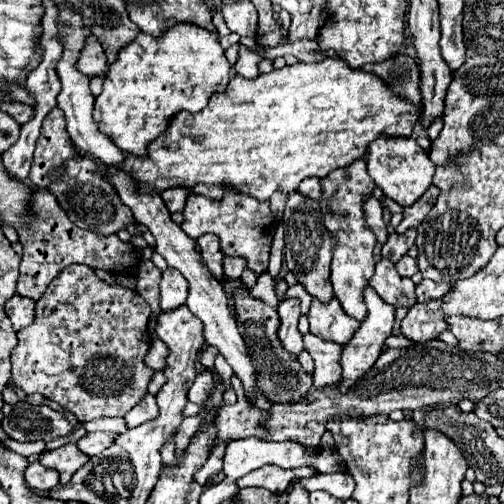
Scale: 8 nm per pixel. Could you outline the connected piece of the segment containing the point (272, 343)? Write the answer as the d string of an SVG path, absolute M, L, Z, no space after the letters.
M235 288L233 290L233 300L235 300L235 318L239 324L239 332L249 348L249 354L253 358L253 364L257 366L257 388L267 394L267 398L277 404L291 404L303 400L307 390L313 386L313 378L305 374L303 366L299 360L285 352L279 338L277 338L277 328L279 328L279 316L277 310L271 308L269 304L251 298L247 288Z

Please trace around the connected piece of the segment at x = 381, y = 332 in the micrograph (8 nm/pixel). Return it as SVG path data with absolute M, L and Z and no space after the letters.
M367 285L363 295L365 304L367 304L367 316L361 322L361 328L357 330L357 334L347 344L347 348L343 348L343 354L341 354L341 370L343 372L341 372L341 380L339 380L341 392L347 392L377 362L377 358L381 354L381 346L385 344L385 340L387 340L387 336L391 334L391 328L393 328L393 318L395 318L397 308L391 306L391 304L383 304L383 300L370 285Z

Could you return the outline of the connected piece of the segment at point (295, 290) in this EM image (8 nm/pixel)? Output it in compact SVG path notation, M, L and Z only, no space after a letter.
M297 283L289 287L285 293L285 298L296 297L302 302L302 313L301 315L307 315L312 297L307 293L305 288L301 284Z

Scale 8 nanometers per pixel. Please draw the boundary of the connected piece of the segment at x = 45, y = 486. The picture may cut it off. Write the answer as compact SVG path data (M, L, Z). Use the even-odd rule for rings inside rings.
M33 462L25 470L25 482L29 488L33 488L37 492L47 492L59 484L59 472L45 468L39 462Z

